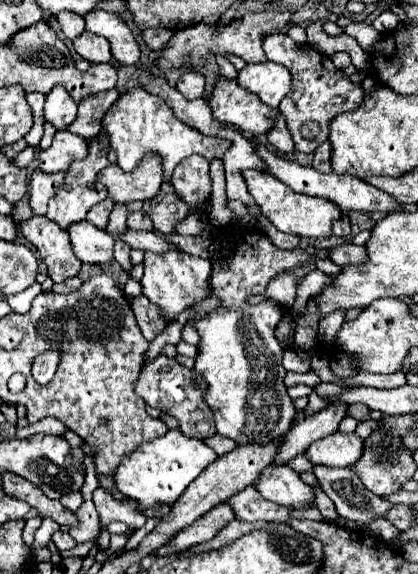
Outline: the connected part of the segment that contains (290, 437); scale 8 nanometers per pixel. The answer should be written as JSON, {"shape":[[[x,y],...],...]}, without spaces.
{"shape":[[[328,404],[324,410],[296,422],[284,436],[284,444],[280,446],[274,462],[286,464],[290,458],[304,454],[312,442],[336,432],[338,424],[346,416],[346,408],[346,404]]]}

